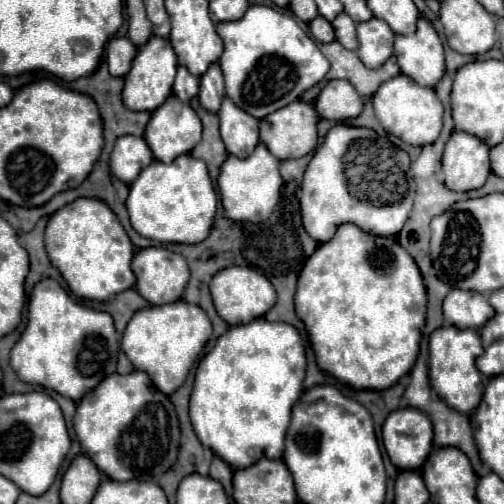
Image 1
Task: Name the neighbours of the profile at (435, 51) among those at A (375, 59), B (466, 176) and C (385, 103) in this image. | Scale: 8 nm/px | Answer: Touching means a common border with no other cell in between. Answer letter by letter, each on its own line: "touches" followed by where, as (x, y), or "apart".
A: touches (393, 44)
B: apart
C: touches (416, 81)

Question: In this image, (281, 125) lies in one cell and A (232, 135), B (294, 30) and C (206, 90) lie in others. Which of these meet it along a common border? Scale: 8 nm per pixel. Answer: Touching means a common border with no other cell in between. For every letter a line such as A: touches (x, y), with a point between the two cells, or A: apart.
A: touches (258, 131)
B: touches (280, 108)
C: apart

